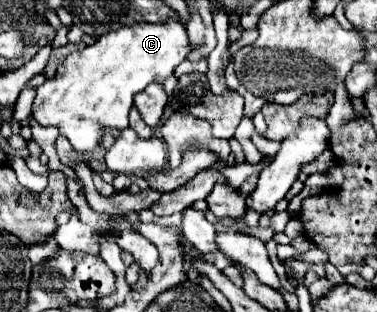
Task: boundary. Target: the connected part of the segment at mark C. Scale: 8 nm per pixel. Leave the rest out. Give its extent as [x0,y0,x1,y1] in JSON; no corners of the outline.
[32,18,188,152]

